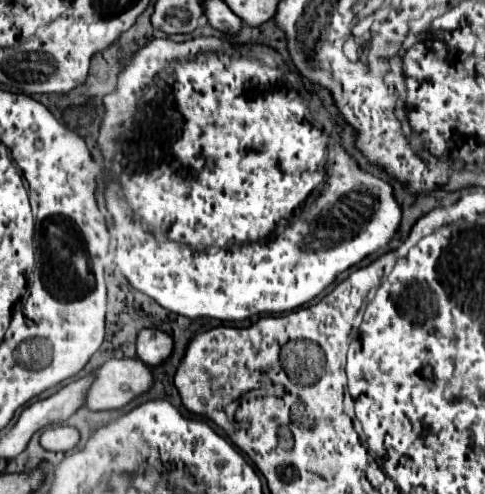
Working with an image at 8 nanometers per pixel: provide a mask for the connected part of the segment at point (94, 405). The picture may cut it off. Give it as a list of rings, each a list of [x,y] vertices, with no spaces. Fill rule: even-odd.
[[[108,359],[94,369],[94,383],[86,391],[84,407],[90,411],[120,409],[150,385],[150,367],[140,359]]]

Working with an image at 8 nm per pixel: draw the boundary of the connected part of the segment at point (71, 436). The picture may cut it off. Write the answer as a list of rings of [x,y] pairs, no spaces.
[[[54,425],[42,431],[40,435],[40,445],[46,451],[70,451],[72,447],[76,447],[80,435],[74,427],[70,425]]]

